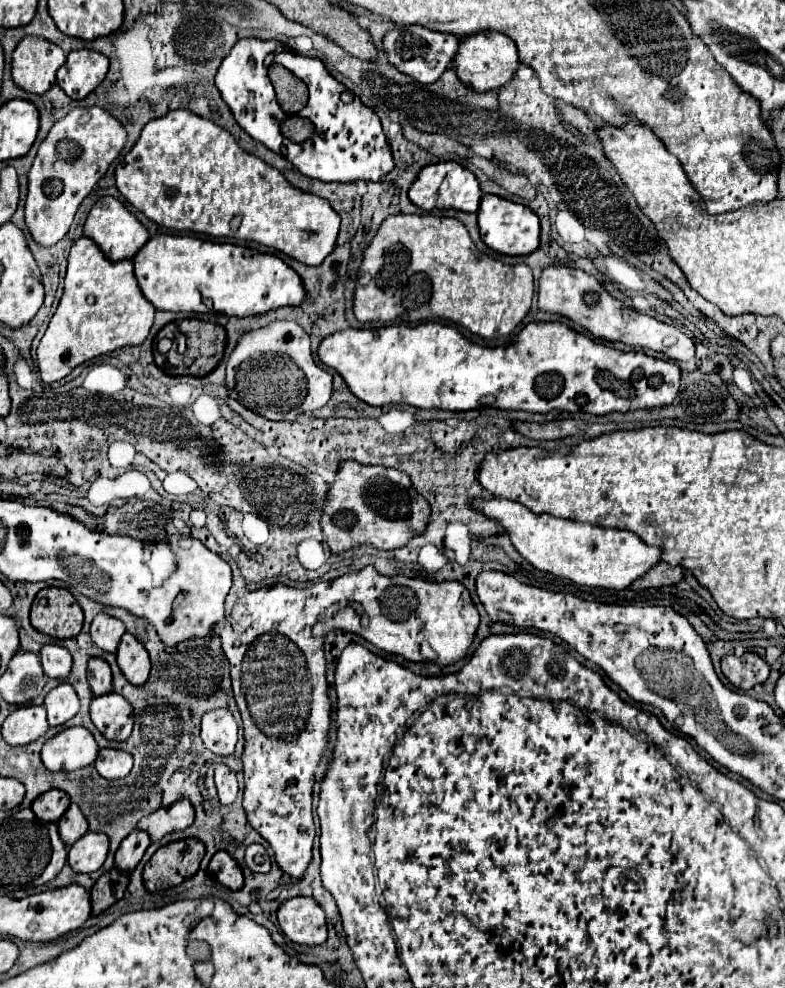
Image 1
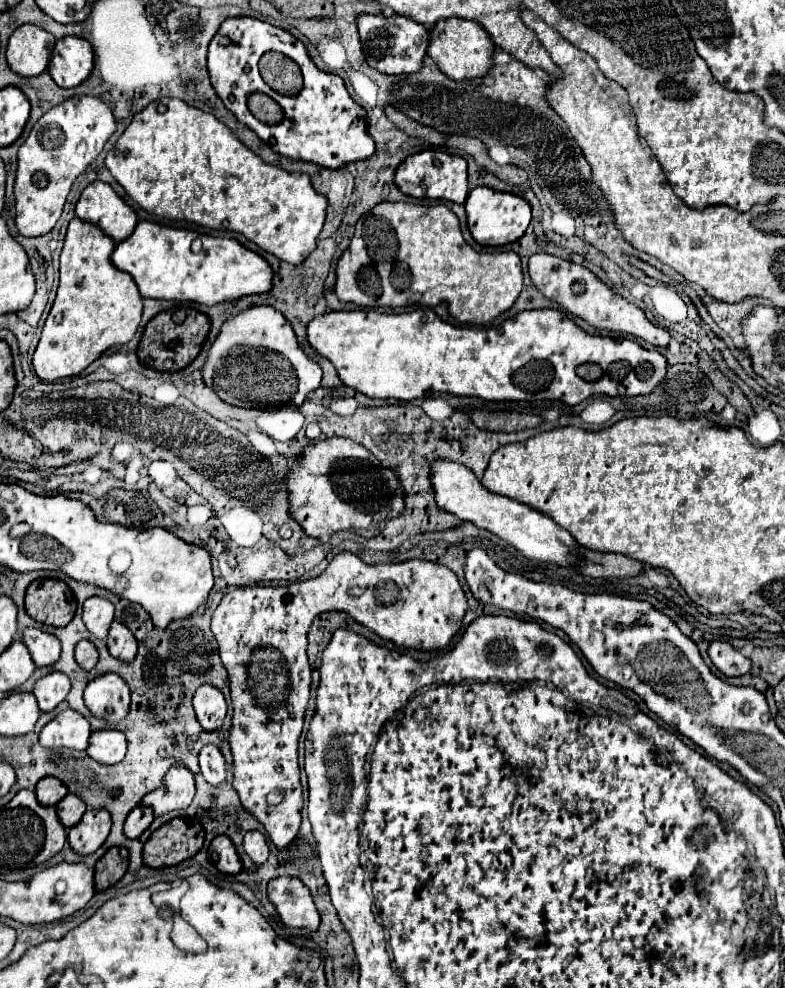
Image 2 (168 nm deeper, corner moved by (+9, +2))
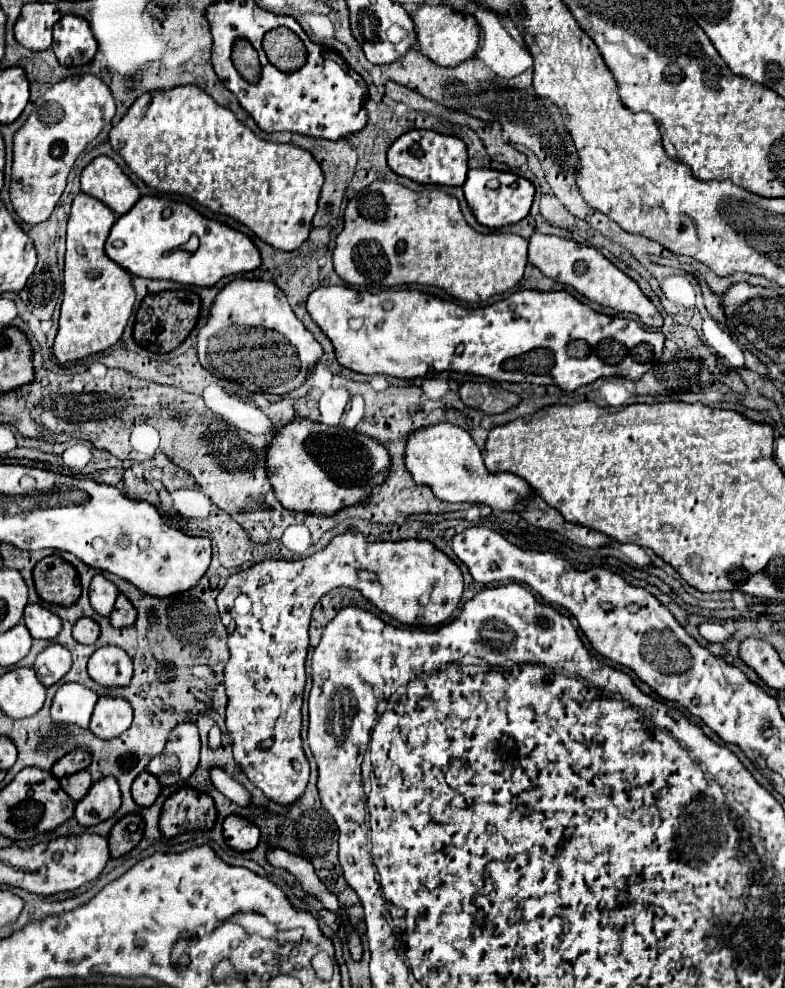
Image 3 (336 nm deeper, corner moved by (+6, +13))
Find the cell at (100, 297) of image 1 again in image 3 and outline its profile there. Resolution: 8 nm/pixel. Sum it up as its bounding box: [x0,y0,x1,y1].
[53,193,135,363]

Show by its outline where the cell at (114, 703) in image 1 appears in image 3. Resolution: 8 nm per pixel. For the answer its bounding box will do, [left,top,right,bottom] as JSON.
[87,645,133,685]

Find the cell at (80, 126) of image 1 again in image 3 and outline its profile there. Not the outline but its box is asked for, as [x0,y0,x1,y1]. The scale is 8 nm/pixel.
[11,73,115,223]

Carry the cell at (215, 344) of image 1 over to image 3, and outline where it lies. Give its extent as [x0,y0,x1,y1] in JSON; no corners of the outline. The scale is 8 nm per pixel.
[133,289,201,353]

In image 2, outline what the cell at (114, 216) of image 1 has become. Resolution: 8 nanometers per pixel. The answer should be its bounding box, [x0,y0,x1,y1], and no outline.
[76,182,138,242]

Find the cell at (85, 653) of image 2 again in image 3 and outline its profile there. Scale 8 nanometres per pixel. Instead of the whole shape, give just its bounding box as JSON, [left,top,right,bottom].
[73,617,99,645]

